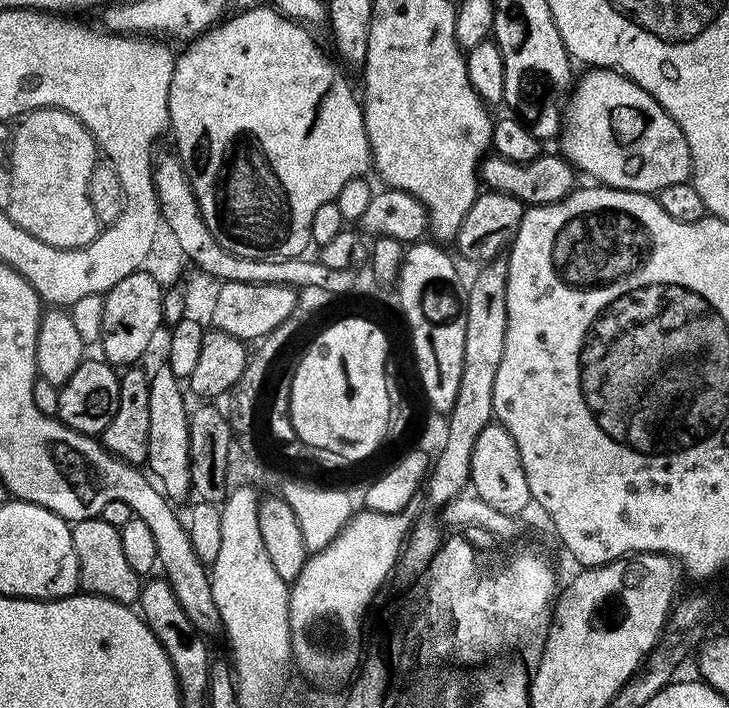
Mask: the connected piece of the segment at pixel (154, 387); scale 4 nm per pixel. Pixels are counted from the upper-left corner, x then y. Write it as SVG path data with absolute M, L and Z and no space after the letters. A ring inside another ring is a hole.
M167 362L149 377L149 437L147 439L147 467L158 476L164 495L174 506L181 506L192 491L192 462L189 454L190 412L186 410L183 387ZM182 388L182 390L181 390Z

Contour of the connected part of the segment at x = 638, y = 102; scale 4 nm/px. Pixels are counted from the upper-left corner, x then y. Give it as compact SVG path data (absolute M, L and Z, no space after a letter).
M592 68L584 77L575 81L564 110L562 131L558 137L559 151L573 169L593 176L593 181L610 188L621 188L627 192L655 194L662 186L674 186L678 182L689 182L692 178L692 155L686 138L666 114L666 110L642 86L638 86L629 76L615 72L613 68Z

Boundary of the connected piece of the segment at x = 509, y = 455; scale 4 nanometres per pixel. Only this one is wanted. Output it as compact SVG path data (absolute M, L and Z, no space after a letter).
M499 422L488 424L482 434L478 434L478 442L474 442L474 454L470 456L470 488L487 505L506 515L527 513L528 504L530 508L533 503L530 486L526 486L526 470L522 466L518 446Z

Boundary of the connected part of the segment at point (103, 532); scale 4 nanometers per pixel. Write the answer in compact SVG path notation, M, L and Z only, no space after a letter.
M98 518L77 520L71 525L74 550L80 559L80 588L85 593L101 596L119 604L135 605L140 599L142 578L126 562L122 550L120 529L102 522Z

